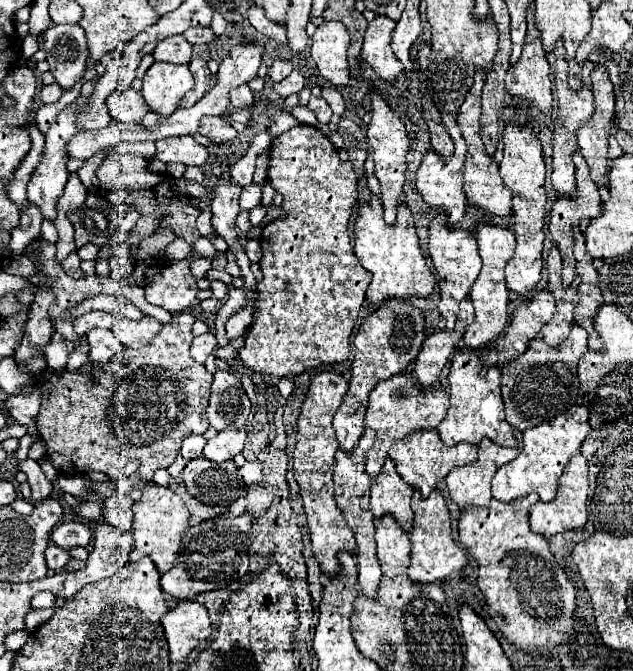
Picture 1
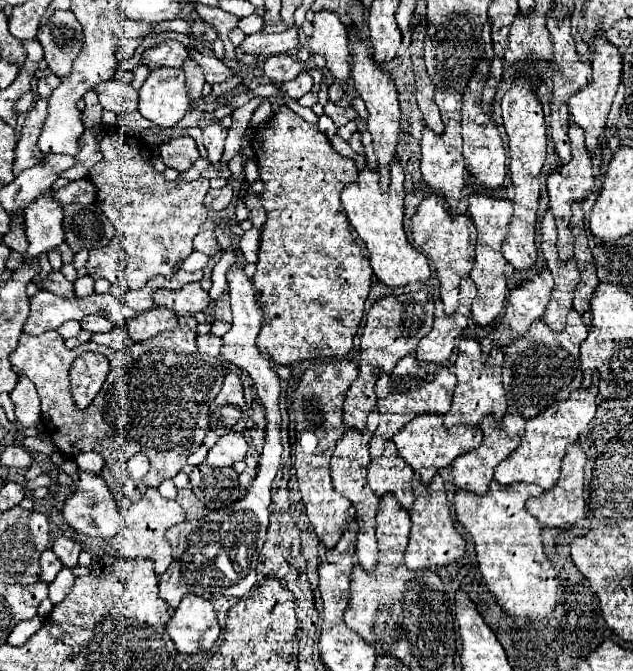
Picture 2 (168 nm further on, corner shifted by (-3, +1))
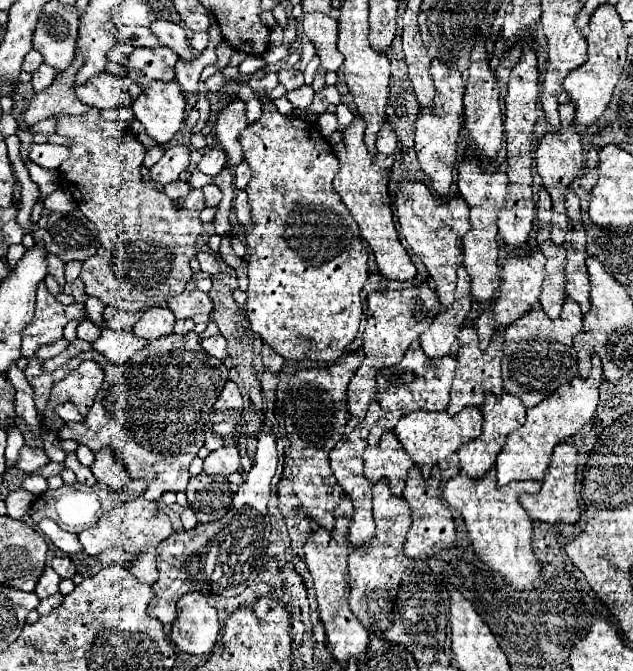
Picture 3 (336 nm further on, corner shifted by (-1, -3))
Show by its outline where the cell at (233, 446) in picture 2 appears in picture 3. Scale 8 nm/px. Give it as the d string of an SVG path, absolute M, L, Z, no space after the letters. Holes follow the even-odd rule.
M234 445L232 447L220 447L204 459L204 473L208 473L208 475L228 477L228 475L236 473L238 467L240 467L240 453Z

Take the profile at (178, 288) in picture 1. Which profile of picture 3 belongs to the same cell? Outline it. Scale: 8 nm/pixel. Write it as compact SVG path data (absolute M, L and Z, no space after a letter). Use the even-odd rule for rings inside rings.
M190 281L184 293L166 301L166 307L176 315L176 319L190 319L198 313L212 313L212 301L206 293L198 291L194 281Z

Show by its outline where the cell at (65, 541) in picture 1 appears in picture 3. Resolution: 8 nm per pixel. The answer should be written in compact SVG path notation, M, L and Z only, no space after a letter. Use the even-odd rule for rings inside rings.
M68 555L64 557L56 557L52 561L52 569L62 577L62 579L72 579L76 575L76 565L72 563L72 559Z

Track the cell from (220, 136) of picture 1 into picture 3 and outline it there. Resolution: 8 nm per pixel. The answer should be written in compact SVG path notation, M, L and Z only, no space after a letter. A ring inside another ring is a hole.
M206 149L200 163L198 163L198 169L206 175L218 175L224 167L226 167L226 153L220 151L220 149Z

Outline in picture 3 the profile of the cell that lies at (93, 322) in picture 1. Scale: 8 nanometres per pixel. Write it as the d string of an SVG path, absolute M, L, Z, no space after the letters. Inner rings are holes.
M86 319L78 325L78 339L82 339L82 341L94 343L94 341L100 337L100 333L102 333L102 329L100 329L100 327L96 327L94 323L86 321Z

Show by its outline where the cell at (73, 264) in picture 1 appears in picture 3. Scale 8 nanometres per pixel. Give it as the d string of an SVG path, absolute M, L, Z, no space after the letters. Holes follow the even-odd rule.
M46 255L48 261L48 275L52 275L64 287L64 263L56 255Z

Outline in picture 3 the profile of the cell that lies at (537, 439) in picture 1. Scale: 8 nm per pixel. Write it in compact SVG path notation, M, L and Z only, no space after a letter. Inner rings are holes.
M576 375L572 383L564 383L564 387L556 387L556 391L548 395L548 399L542 399L536 407L530 407L524 425L508 435L506 445L498 453L498 459L496 459L498 483L508 485L510 481L522 481L522 479L542 481L548 469L548 461L552 457L554 445L572 437L594 415L598 405L600 383L602 383L600 377L588 375L586 379L582 379Z

